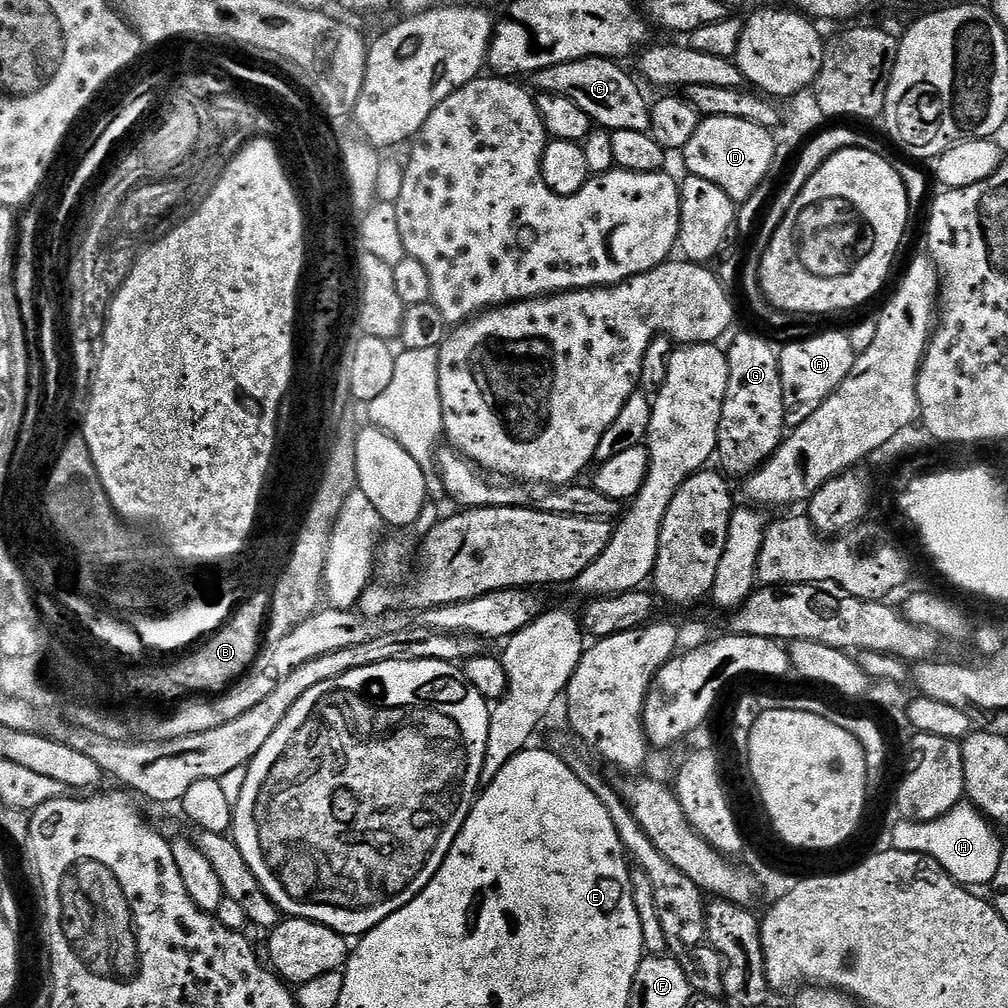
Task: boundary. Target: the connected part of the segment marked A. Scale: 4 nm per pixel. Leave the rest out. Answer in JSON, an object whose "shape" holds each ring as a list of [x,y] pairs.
{"shape":[[[821,331],[809,340],[793,340],[779,349],[782,398],[784,399],[784,422],[789,429],[797,428],[830,393],[852,373],[858,355],[850,346],[850,338],[844,332]]]}

